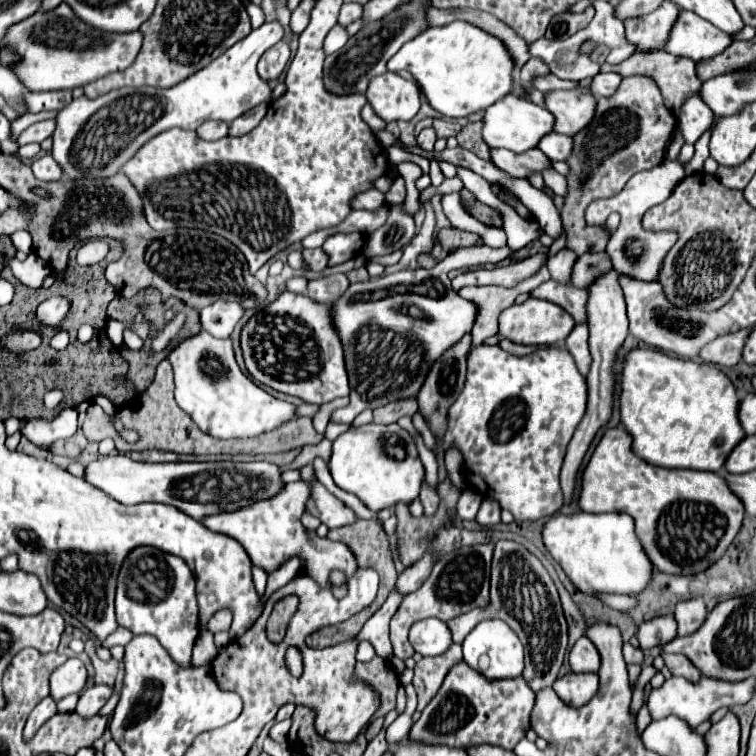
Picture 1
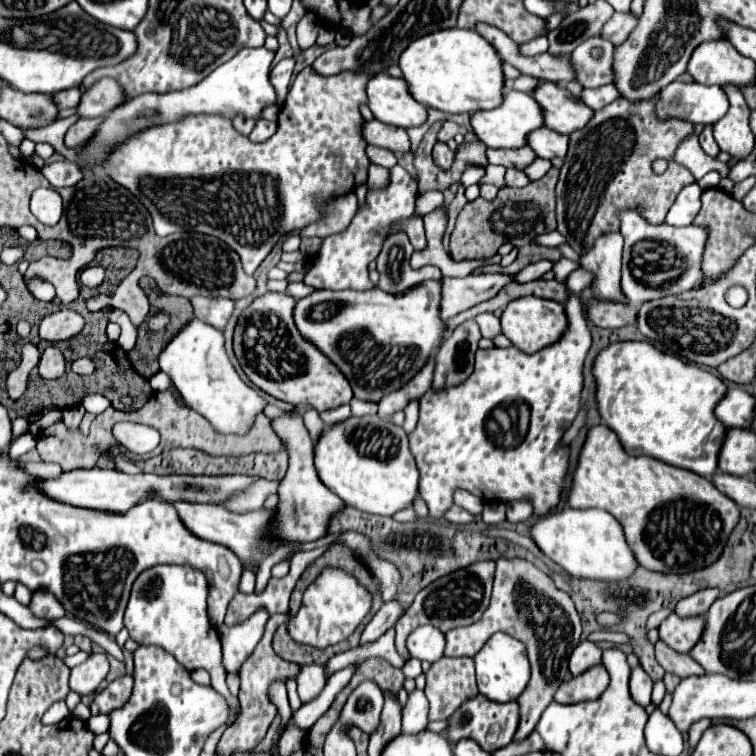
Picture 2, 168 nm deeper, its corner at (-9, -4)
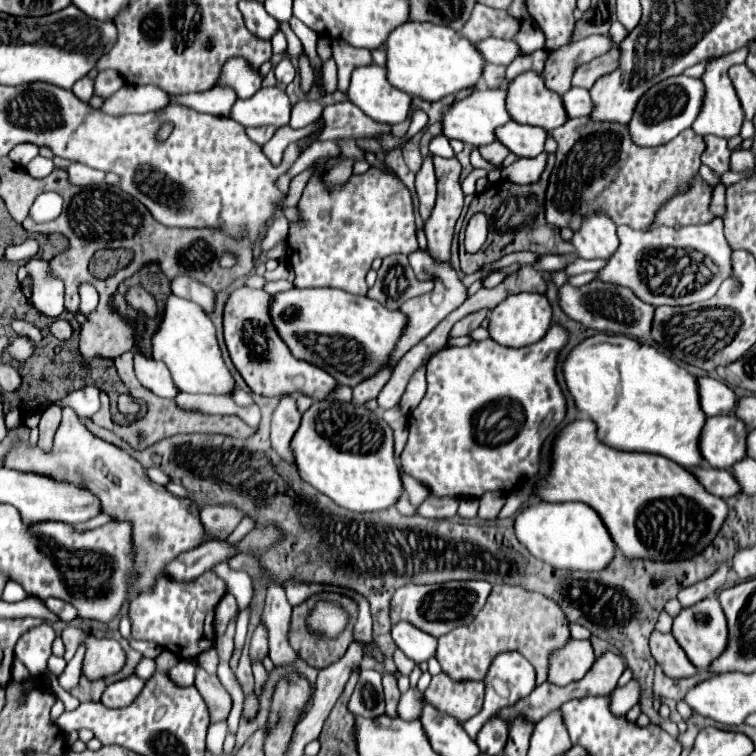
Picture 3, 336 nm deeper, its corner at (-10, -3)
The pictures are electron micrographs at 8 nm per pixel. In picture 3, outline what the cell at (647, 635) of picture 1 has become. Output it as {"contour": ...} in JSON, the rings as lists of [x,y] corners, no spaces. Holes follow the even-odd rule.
{"contour":[[[710,596],[708,600],[700,600],[700,604],[682,608],[682,612],[674,618],[672,634],[678,640],[678,644],[682,646],[682,650],[686,652],[688,660],[698,670],[708,668],[708,664],[712,664],[712,660],[716,660],[716,656],[720,656],[720,652],[724,652],[724,644],[728,644],[728,624],[726,624],[726,616],[720,608],[718,598]]]}

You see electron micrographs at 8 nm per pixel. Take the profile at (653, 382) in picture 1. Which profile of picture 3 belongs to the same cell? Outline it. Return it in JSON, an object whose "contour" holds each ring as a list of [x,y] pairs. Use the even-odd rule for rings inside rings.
{"contour":[[[594,334],[568,352],[562,374],[576,408],[596,422],[604,444],[662,454],[686,470],[702,464],[698,438],[706,416],[698,402],[696,378],[656,348],[628,336]]]}

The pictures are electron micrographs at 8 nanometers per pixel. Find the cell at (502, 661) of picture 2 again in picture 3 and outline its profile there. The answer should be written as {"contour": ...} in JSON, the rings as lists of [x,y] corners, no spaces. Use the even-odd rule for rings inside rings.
{"contour":[[[504,652],[504,654],[496,656],[494,662],[492,662],[492,666],[490,666],[490,670],[488,670],[488,674],[486,674],[486,678],[484,678],[484,682],[486,682],[486,700],[484,700],[484,708],[482,708],[480,716],[474,716],[474,718],[470,718],[466,724],[462,724],[464,730],[472,736],[472,740],[476,740],[476,734],[480,732],[480,728],[482,728],[500,708],[512,706],[512,704],[516,704],[518,700],[526,698],[526,696],[534,690],[534,686],[536,686],[532,664],[530,664],[522,654],[518,654],[518,652]]]}

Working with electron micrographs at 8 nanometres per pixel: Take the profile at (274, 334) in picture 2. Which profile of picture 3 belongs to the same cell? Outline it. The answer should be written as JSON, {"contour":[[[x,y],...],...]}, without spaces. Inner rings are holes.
{"contour":[[[238,288],[226,300],[226,306],[224,306],[224,342],[226,342],[232,364],[236,366],[236,370],[240,372],[244,382],[250,386],[250,390],[254,394],[258,394],[258,396],[274,396],[274,398],[278,398],[282,394],[302,392],[302,394],[308,394],[308,396],[318,398],[318,400],[328,398],[330,392],[336,388],[336,380],[328,372],[324,372],[324,370],[320,370],[320,368],[316,368],[316,366],[312,366],[308,362],[296,360],[288,352],[288,346],[280,340],[278,332],[274,330],[274,326],[270,322],[268,306],[270,306],[270,296],[264,290],[254,290],[254,288]]]}

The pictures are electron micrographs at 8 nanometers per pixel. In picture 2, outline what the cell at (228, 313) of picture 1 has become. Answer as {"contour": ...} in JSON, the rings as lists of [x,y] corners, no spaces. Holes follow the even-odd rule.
{"contour":[[[193,297],[191,299],[193,303],[193,311],[195,311],[195,317],[207,325],[213,325],[215,329],[223,331],[231,313],[233,313],[233,307],[235,307],[235,301],[231,299],[207,299],[207,297]]]}

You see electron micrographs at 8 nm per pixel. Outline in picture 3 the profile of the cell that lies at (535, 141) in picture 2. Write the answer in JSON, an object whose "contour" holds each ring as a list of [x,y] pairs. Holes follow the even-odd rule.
{"contour":[[[508,122],[500,128],[496,128],[496,140],[502,142],[512,154],[524,156],[524,158],[534,158],[544,150],[544,140],[546,140],[546,130],[536,128],[536,126],[522,126],[516,122]]]}

